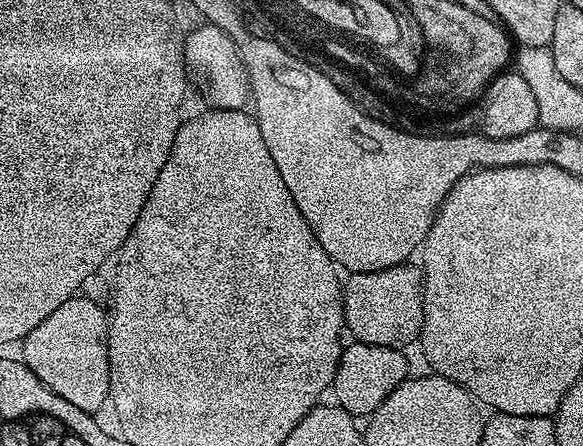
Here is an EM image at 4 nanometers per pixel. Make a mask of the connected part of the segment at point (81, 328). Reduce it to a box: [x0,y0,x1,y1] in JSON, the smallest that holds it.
[19,205,145,413]

